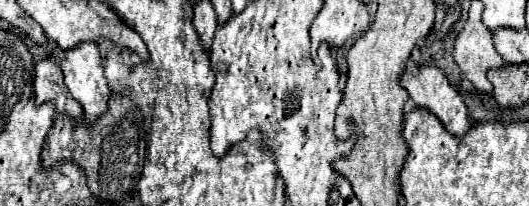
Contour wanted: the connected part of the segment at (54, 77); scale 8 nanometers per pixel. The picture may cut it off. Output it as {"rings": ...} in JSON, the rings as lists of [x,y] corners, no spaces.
{"rings":[[[43,59],[35,65],[33,89],[37,105],[51,101],[57,113],[73,117],[75,123],[81,119],[83,109],[79,109],[79,103],[71,97],[71,93],[67,93],[67,85],[63,85],[63,73],[53,59]]]}

